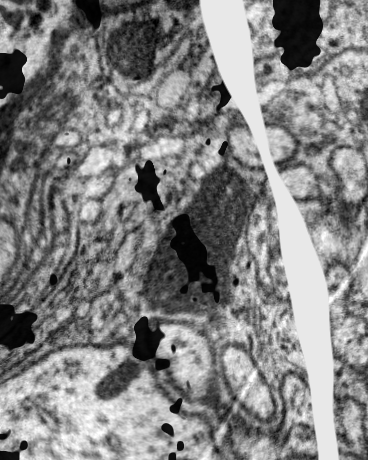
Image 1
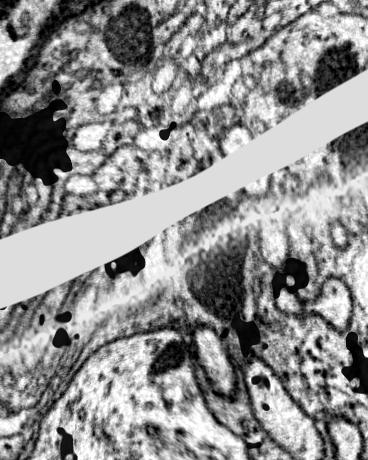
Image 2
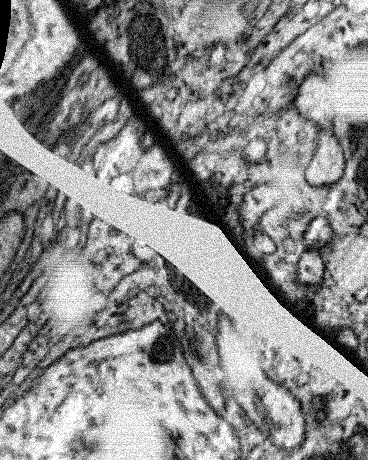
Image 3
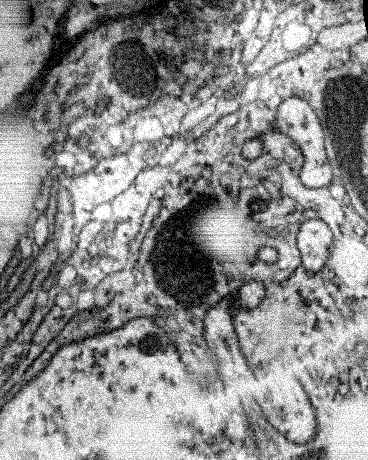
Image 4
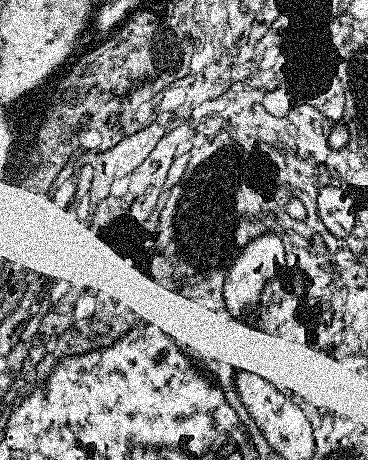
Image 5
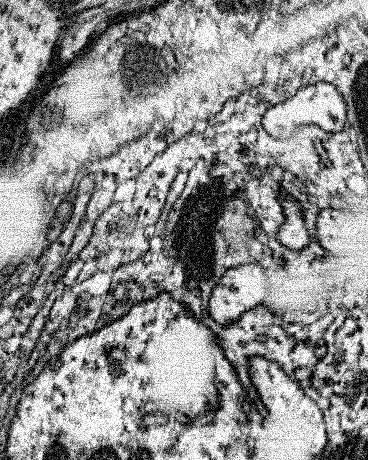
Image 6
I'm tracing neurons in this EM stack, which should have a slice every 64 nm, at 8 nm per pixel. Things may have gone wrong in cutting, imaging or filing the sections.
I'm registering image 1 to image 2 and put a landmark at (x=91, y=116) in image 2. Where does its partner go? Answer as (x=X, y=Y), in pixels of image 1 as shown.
(x=98, y=131)

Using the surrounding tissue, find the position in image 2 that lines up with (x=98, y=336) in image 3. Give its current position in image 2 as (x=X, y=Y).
(x=121, y=333)

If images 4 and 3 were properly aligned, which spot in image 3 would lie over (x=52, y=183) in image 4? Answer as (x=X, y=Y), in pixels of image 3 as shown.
(x=80, y=151)

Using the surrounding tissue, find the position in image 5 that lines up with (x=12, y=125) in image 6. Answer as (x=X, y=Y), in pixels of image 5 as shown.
(x=32, y=104)

